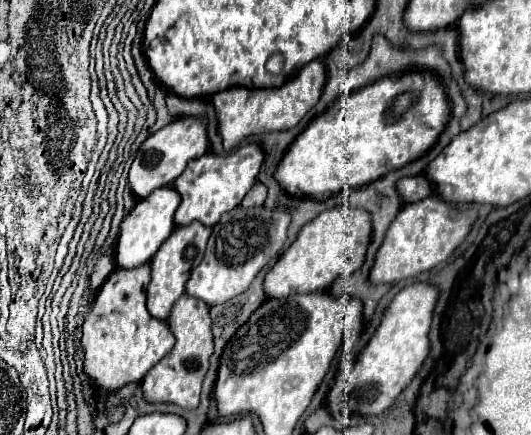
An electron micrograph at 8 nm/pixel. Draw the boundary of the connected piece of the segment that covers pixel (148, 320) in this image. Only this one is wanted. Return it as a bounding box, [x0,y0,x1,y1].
[82,265,174,393]

